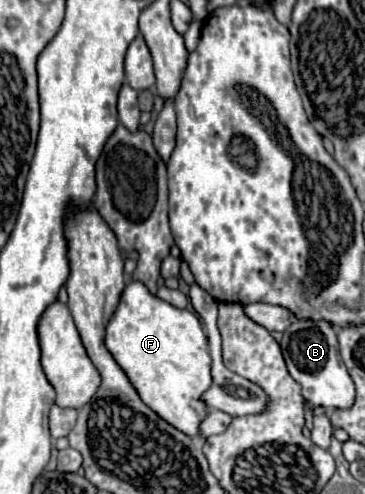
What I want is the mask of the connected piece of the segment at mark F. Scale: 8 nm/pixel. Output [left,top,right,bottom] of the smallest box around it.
[104,279,210,437]

